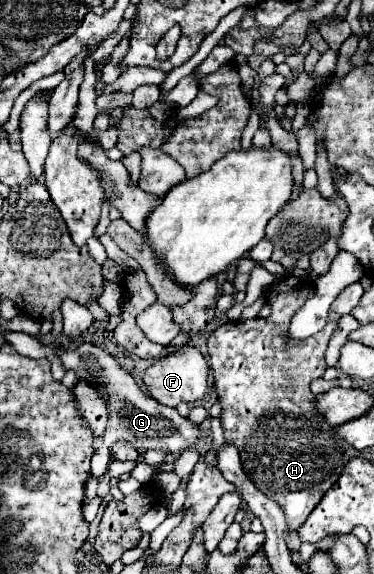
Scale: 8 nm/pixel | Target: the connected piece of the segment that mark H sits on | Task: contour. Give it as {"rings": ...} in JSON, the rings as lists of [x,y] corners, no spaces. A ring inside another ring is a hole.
{"rings":[[[305,277],[281,279],[267,289],[265,297],[271,305],[271,315],[267,319],[255,317],[245,323],[225,323],[211,333],[207,349],[211,357],[215,389],[223,407],[221,425],[225,441],[239,447],[243,469],[255,483],[255,487],[281,505],[287,519],[287,529],[299,531],[301,523],[305,523],[311,511],[317,507],[317,499],[321,499],[325,495],[325,489],[335,483],[337,459],[343,459],[343,455],[347,455],[347,443],[341,437],[335,437],[333,427],[325,423],[319,413],[315,413],[315,395],[309,389],[309,383],[321,377],[327,369],[325,349],[333,331],[339,327],[339,317],[333,315],[327,321],[325,329],[321,329],[321,333],[315,333],[313,337],[293,339],[287,331],[289,321],[293,319],[293,313],[297,313],[297,309],[301,309],[301,305],[309,297],[313,297],[313,281]]]}

